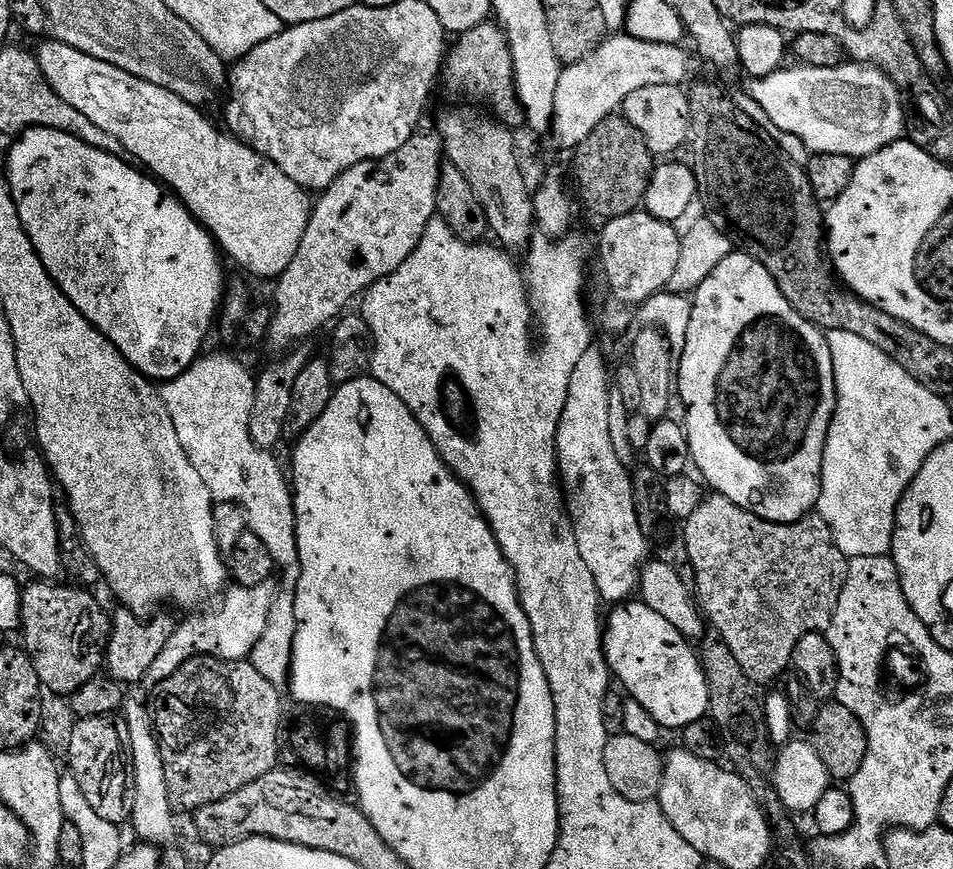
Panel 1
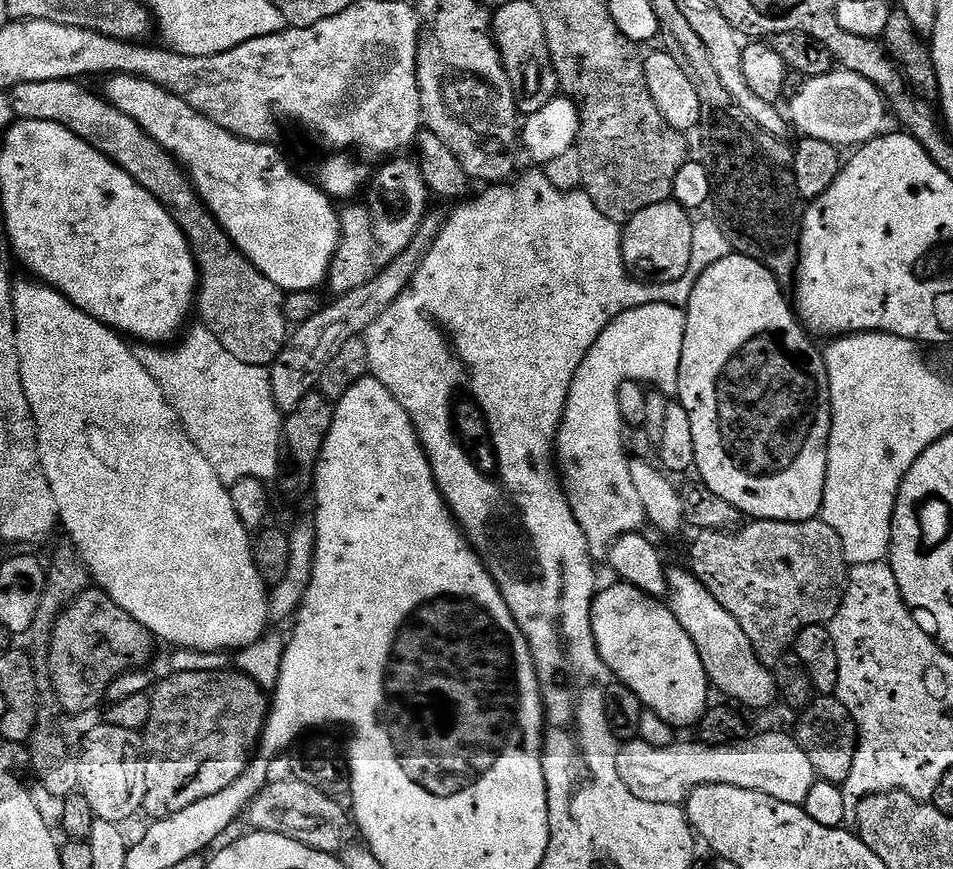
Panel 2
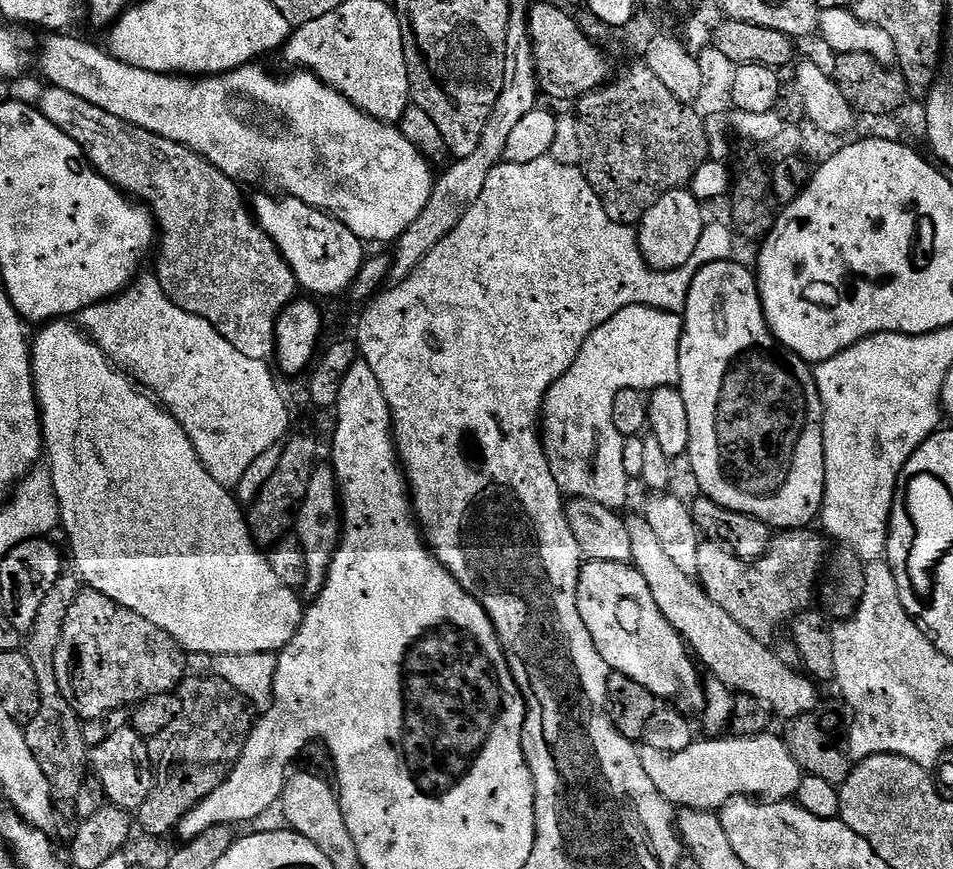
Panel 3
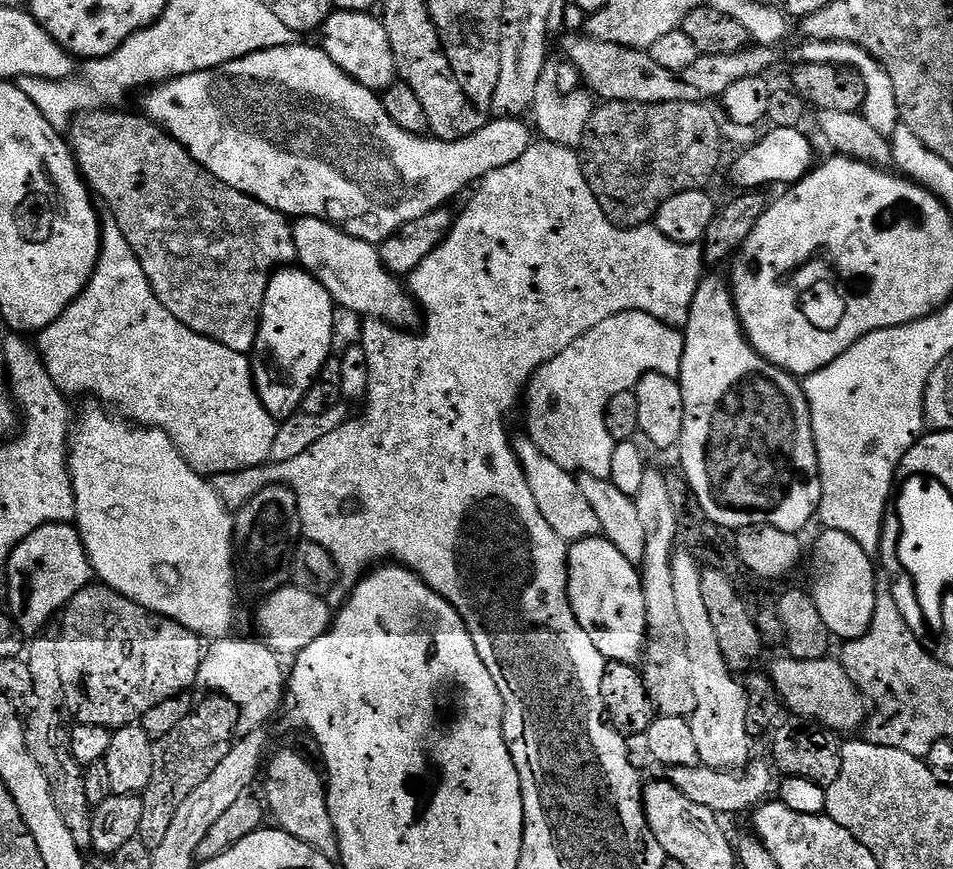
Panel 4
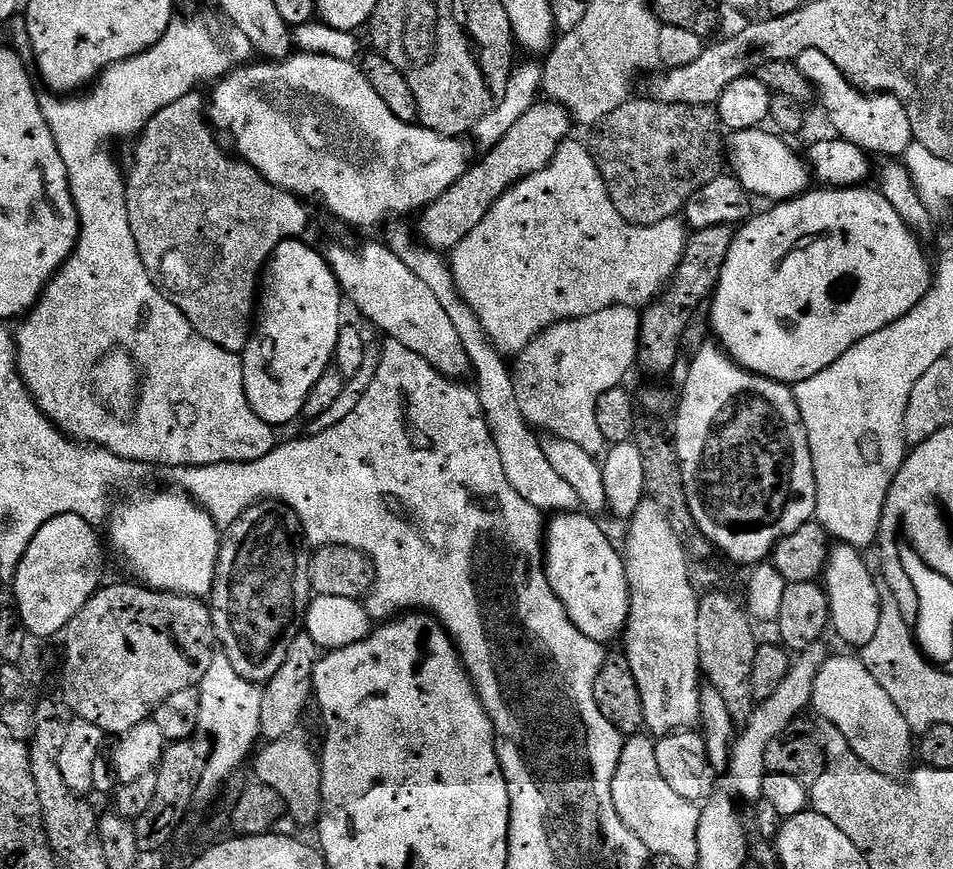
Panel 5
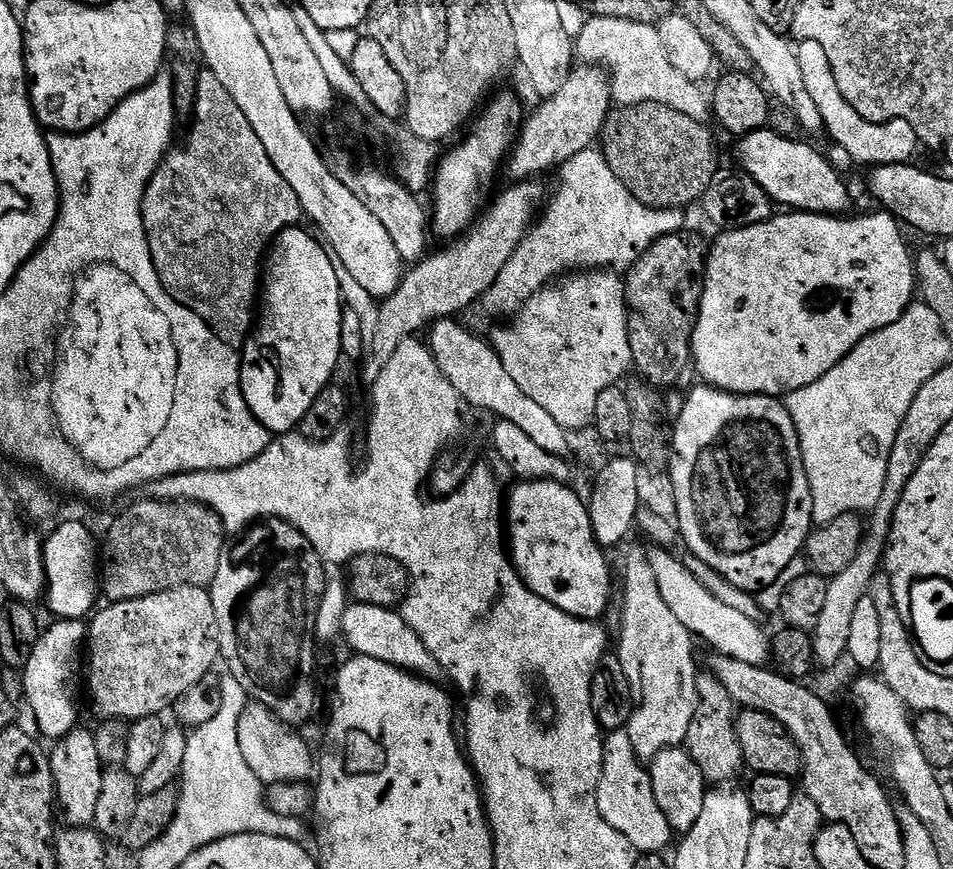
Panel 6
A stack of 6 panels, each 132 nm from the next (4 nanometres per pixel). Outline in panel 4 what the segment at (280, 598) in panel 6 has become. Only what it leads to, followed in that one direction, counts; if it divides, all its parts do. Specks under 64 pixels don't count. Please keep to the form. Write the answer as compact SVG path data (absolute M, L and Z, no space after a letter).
M284 484L266 486L235 513L232 529L235 563L264 594L271 594L291 581L292 560L301 539L298 498Z

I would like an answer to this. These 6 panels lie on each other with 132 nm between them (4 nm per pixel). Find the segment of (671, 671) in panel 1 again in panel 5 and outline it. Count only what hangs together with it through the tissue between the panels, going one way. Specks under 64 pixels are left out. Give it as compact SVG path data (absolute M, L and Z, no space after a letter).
M583 511L553 515L546 524L544 569L554 594L562 602L570 622L605 646L619 637L628 625L630 586L624 569L621 549L608 541L608 536Z

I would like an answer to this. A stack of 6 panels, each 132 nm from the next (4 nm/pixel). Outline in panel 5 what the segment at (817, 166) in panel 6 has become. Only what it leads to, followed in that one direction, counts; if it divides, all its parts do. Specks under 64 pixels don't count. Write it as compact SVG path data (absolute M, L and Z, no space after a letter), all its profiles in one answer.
M763 127L728 132L726 136L726 168L753 197L765 196L768 202L783 202L802 196L810 188L810 168L791 148L787 139Z

